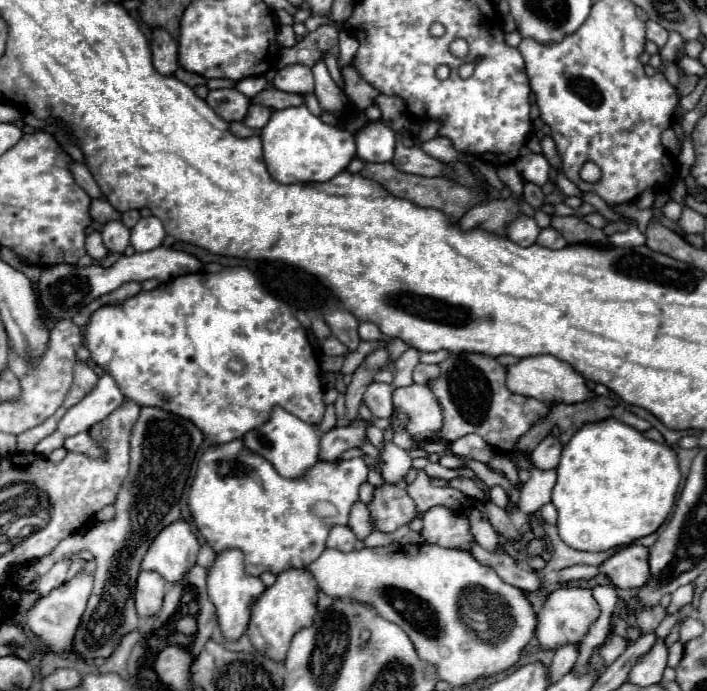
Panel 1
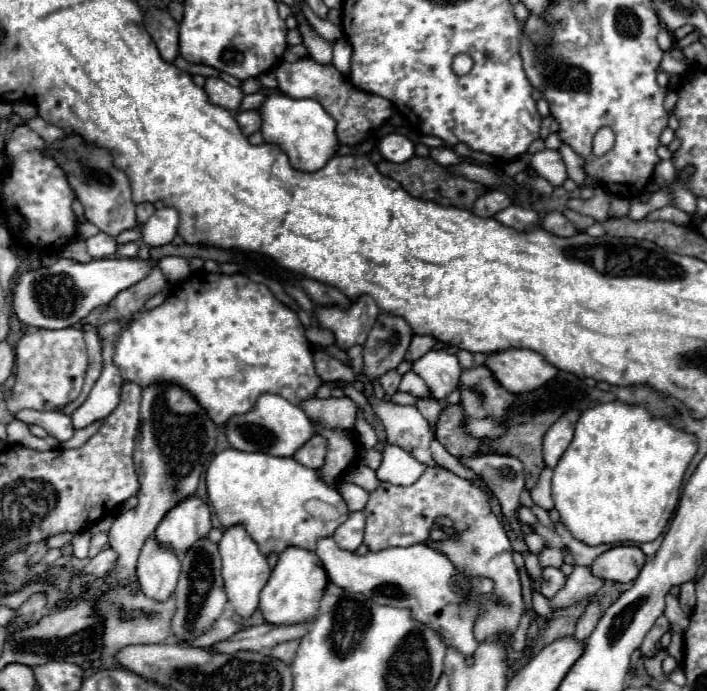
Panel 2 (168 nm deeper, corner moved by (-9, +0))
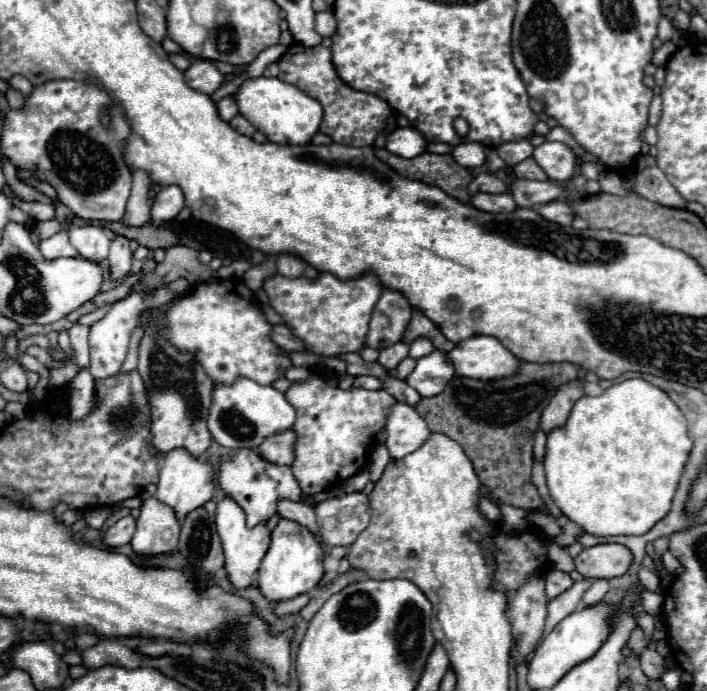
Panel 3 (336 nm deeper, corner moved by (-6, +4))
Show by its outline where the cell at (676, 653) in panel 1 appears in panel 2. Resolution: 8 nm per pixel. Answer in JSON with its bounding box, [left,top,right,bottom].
[667,628,683,662]

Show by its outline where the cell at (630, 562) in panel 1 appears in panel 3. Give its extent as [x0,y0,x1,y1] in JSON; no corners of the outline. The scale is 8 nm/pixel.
[574,544,632,578]

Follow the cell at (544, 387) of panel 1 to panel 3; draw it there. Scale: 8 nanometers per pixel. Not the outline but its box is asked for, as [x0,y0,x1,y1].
[448,336,520,380]

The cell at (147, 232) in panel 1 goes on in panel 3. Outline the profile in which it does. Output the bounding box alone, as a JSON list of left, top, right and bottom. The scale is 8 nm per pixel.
[150,186,184,226]

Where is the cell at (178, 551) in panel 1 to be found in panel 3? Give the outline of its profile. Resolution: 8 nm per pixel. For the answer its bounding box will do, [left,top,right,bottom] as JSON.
[156,448,214,522]

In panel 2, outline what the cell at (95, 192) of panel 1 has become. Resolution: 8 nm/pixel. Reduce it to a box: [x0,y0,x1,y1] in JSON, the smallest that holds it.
[25,116,63,144]

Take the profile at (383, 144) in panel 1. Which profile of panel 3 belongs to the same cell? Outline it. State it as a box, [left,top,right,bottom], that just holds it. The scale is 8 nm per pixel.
[386,128,426,158]

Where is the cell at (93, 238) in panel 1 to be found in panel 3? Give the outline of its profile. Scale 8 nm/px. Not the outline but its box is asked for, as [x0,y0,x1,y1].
[68,226,110,262]

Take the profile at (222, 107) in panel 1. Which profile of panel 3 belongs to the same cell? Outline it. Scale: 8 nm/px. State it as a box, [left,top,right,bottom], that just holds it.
[184,60,224,94]

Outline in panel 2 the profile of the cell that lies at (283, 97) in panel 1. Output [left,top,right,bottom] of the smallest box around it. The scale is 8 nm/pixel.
[239,94,265,110]

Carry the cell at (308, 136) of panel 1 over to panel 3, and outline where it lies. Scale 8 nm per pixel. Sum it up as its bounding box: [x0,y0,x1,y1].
[234,76,324,146]

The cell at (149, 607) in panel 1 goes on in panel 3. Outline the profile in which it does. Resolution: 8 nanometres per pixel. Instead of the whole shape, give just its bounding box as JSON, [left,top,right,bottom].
[132,498,180,558]

